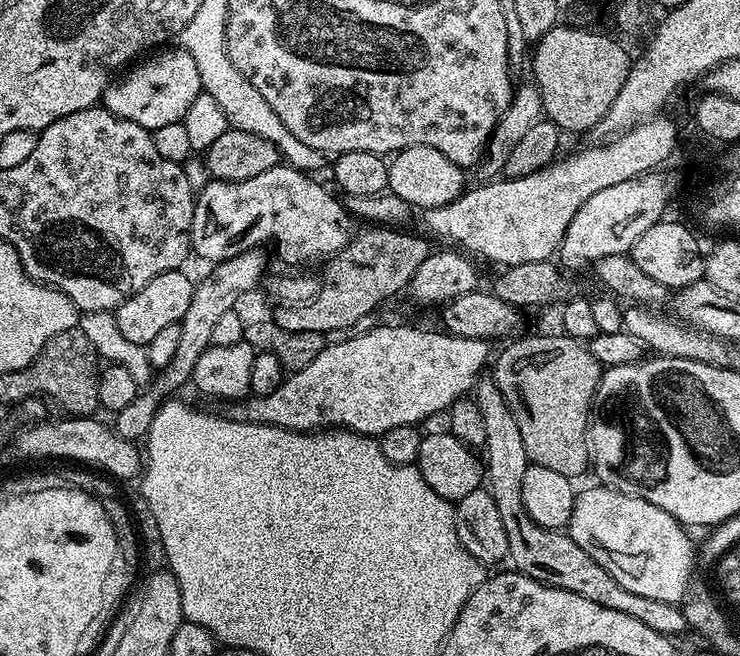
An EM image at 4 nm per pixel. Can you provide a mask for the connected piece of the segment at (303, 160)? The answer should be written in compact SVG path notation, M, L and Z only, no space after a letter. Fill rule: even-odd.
M186 24L179 34L179 45L187 50L198 65L201 89L208 92L218 106L222 107L222 112L226 114L231 127L258 134L260 137L265 137L267 141L274 142L281 157L289 166L310 174L316 173L316 170L323 167L325 169L330 162L329 155L307 146L306 142L299 141L290 130L287 130L278 114L267 105L266 98L255 90L253 84L230 60L225 46L225 36L226 24L222 24L220 34L192 34L189 24Z

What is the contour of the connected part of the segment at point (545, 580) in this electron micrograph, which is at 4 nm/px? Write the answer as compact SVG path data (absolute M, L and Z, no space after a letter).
M495 379L477 380L474 399L478 410L482 410L482 426L486 426L486 442L482 449L482 456L486 461L486 489L498 506L499 517L506 530L509 542L507 559L512 562L511 567L522 575L534 578L543 584L570 590L574 594L582 594L582 598L590 598L590 602L598 602L598 606L610 606L610 610L630 614L630 618L638 618L638 622L650 626L650 630L658 630L658 634L663 636L676 638L680 631L685 631L688 622L684 617L683 607L658 602L658 598L642 598L642 594L630 594L630 590L618 586L618 582L614 582L614 578L610 578L610 574L606 574L606 570L602 570L602 566L598 566L598 562L594 562L594 558L590 558L590 554L586 554L586 550L582 550L578 542L571 540L567 531L538 526L538 522L534 522L530 514L526 514L526 506L522 506L522 478L526 474L530 461L526 454L526 446L522 446L522 434L518 431L518 422L514 422L514 414L510 414L510 406L506 406L506 398L502 398L502 390L498 390Z

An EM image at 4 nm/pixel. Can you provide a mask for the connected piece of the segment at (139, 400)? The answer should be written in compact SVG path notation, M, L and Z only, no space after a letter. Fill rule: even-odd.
M259 247L252 248L248 252L240 253L236 257L217 263L212 273L204 281L197 283L194 287L194 298L190 298L190 307L179 322L180 326L180 345L174 352L174 358L164 368L159 369L156 381L148 389L137 391L134 402L126 406L114 416L114 427L116 433L122 438L133 442L139 441L142 434L150 430L150 422L154 422L154 414L159 410L160 405L169 399L180 387L191 381L194 366L198 366L198 358L212 344L214 334L214 322L222 318L222 314L233 311L237 307L236 303L243 298L247 292L255 290L256 286L265 279L264 267L268 260L263 256L264 253Z

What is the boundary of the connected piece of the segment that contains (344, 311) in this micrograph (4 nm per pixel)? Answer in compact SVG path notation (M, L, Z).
M368 226L365 232L357 231L352 237L350 250L336 253L324 265L324 278L316 291L316 296L306 304L297 304L287 310L280 310L274 316L276 324L286 330L298 330L299 332L322 332L330 330L346 330L358 322L358 318L366 318L377 311L383 300L391 298L395 292L403 293L408 283L418 274L418 266L426 262L426 258L434 251L433 245L428 245L420 236L408 232L412 230L397 230L395 227Z

